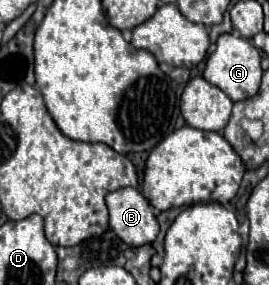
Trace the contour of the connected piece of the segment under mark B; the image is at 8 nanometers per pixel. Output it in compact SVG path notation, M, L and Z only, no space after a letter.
M120 188L106 196L110 228L128 246L144 246L156 240L158 220L148 200L136 188Z

